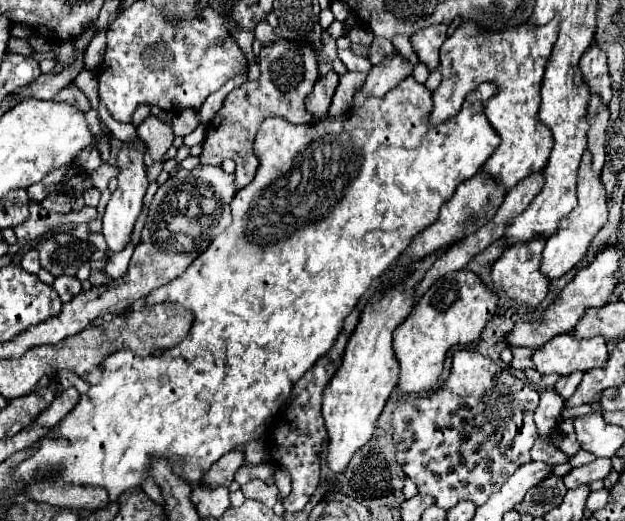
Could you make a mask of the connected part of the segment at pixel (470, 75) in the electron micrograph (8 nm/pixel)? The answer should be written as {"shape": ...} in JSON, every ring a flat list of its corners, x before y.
{"shape":[[466,21,454,31,454,35,446,37,440,47,442,83,432,93,434,109,428,115,430,125,436,127,448,121,452,115,460,113,468,91,472,91,480,83,494,83,498,91,484,103,484,109,488,109,488,121,500,135,502,143,488,159,488,175,506,191,516,187,532,173,542,171,553,148,552,133,540,123,538,107,544,67,556,43,556,37,558,21,550,21,544,27,520,25,512,31,500,33,480,33,472,21]]}

